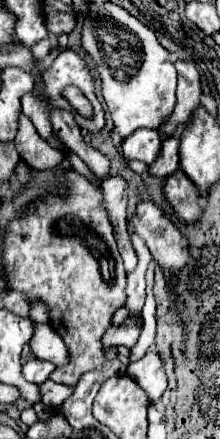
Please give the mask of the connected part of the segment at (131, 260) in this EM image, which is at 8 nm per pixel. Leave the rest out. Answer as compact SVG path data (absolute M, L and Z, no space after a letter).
M109 177L101 181L101 195L103 195L103 203L105 203L105 211L109 215L109 221L113 225L115 231L115 239L119 245L119 253L123 257L125 269L127 273L131 273L137 263L139 257L133 249L129 231L127 231L127 183L123 177Z

